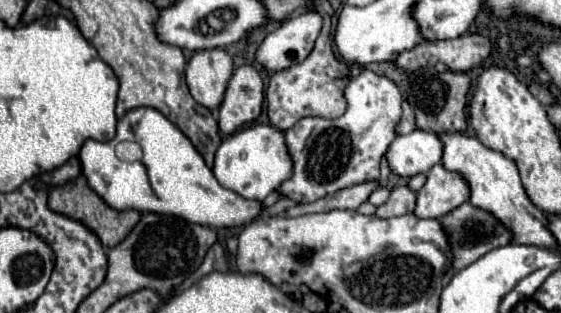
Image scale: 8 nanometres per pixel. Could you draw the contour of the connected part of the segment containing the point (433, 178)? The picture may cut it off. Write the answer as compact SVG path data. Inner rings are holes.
M437 164L427 174L425 186L417 192L415 214L419 218L441 218L455 210L455 206L467 202L469 196L469 182L459 172L451 172L443 164Z

